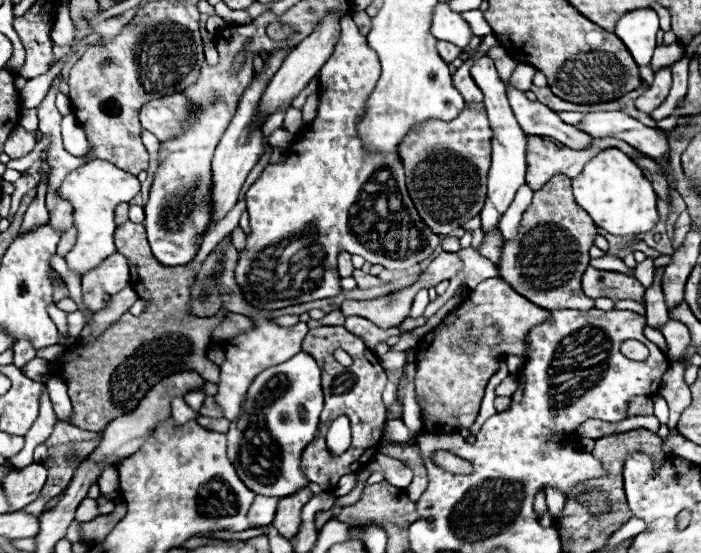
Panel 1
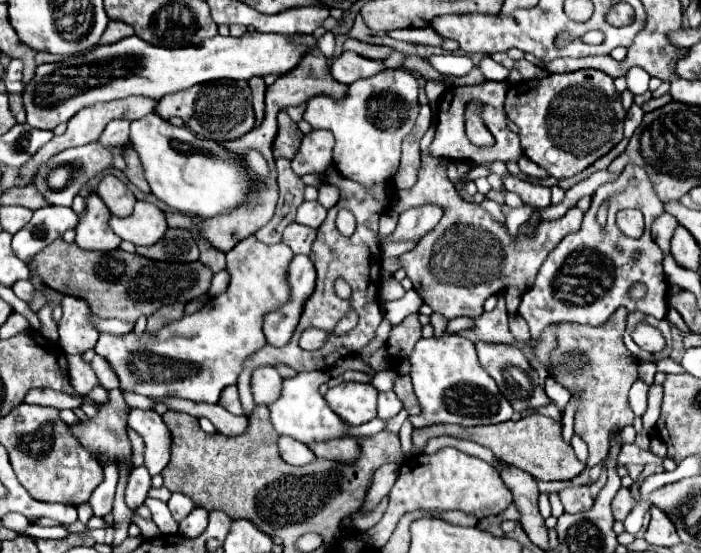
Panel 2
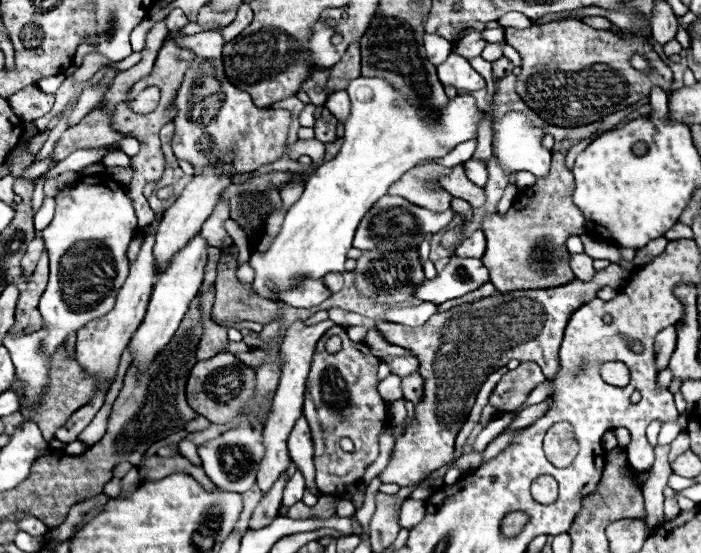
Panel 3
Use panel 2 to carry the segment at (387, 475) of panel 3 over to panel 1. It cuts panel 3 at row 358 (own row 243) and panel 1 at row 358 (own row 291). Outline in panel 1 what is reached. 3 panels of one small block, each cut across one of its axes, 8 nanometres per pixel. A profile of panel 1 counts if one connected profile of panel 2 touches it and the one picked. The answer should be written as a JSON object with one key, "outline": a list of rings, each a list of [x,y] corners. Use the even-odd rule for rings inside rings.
{"outline":[[[502,278],[480,282],[470,296],[454,308],[432,332],[420,338],[416,350],[414,394],[422,410],[424,432],[460,432],[474,424],[484,388],[498,372],[502,358],[526,356],[524,336],[528,328],[548,320],[550,310],[540,308],[514,292]],[[434,424],[434,426],[432,426]]]}

